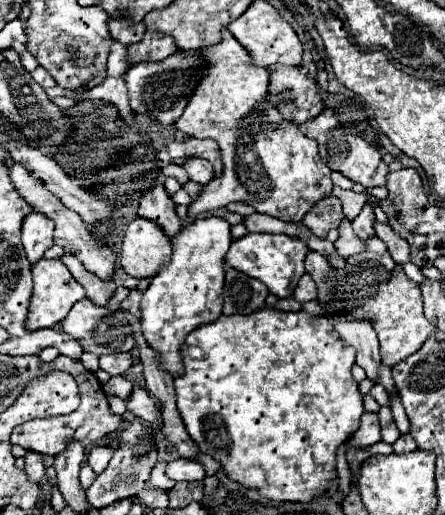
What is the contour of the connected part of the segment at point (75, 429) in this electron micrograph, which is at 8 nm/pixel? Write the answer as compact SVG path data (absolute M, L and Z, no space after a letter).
M58 356L54 362L46 364L40 360L40 370L48 370L48 374L52 370L64 370L68 374L72 374L72 378L76 378L76 384L80 388L80 396L82 396L82 406L78 410L74 410L72 414L66 416L50 416L50 418L38 418L32 422L26 422L20 426L20 446L24 450L32 450L38 454L46 454L46 456L56 456L60 452L66 450L66 444L72 440L78 440L84 444L84 448L94 448L102 438L106 438L108 434L116 432L122 428L124 418L116 416L110 412L110 404L108 398L98 382L98 378L94 376L94 372L86 370L82 366L82 362L78 360L68 360L66 356Z

